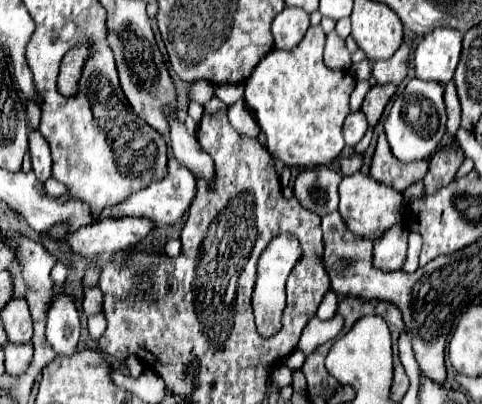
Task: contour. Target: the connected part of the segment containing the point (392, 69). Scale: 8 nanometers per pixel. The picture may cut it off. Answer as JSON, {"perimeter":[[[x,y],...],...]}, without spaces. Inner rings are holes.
{"perimeter":[[[402,44],[392,58],[374,62],[374,70],[372,70],[374,80],[378,84],[392,82],[398,86],[408,76],[408,54],[410,54],[410,46]]]}

